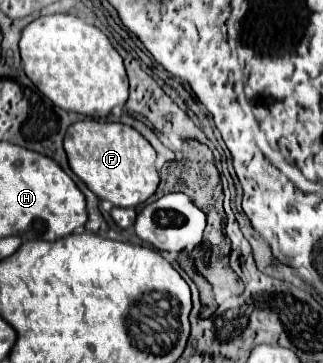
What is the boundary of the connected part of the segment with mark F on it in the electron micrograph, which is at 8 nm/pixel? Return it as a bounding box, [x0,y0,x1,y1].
[64,118,160,207]

